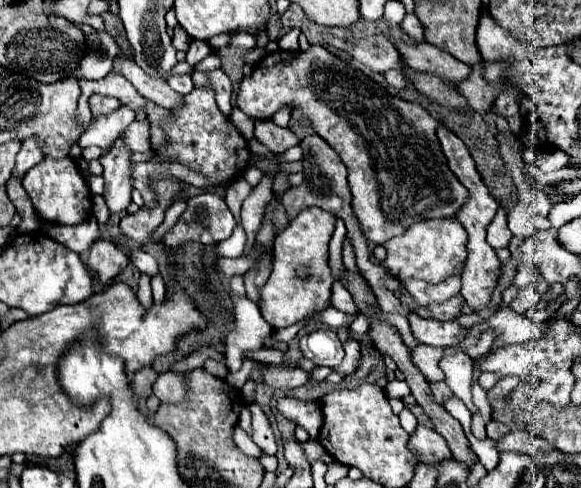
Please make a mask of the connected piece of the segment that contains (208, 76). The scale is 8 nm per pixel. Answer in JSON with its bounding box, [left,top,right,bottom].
[192,69,232,117]

